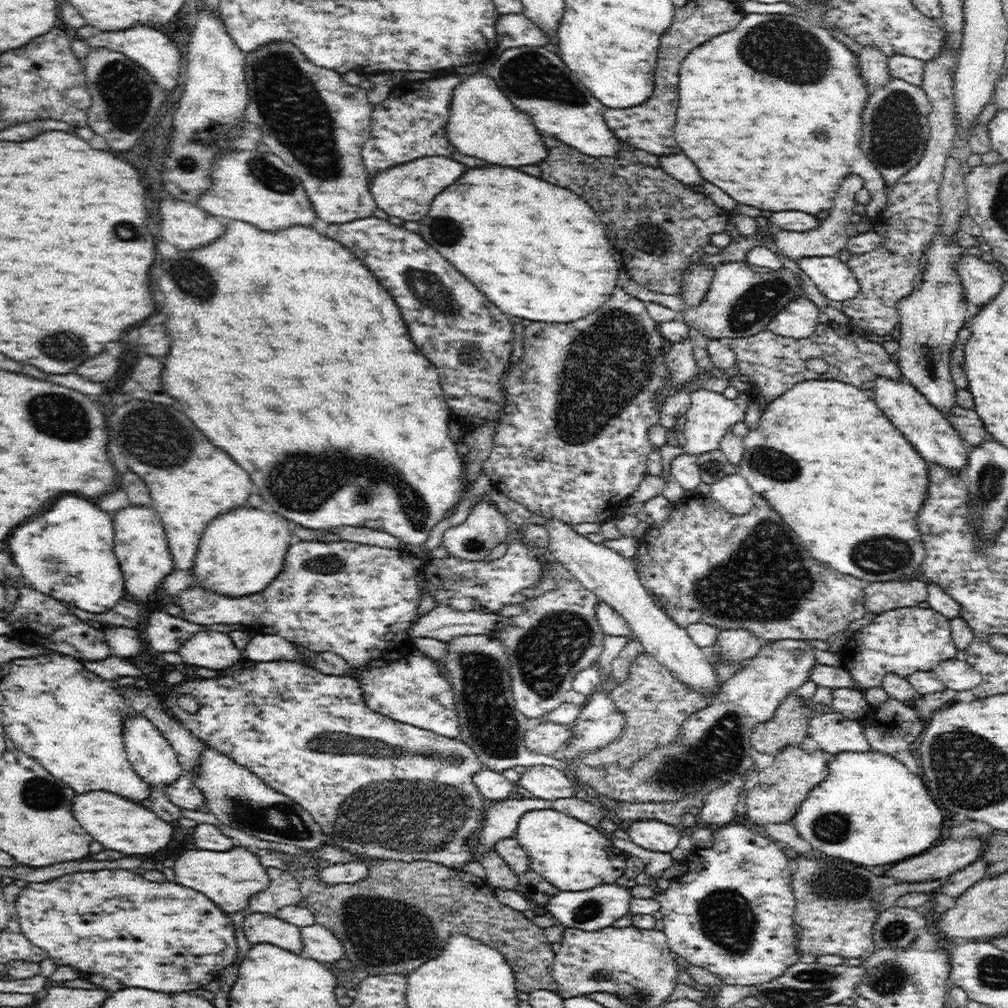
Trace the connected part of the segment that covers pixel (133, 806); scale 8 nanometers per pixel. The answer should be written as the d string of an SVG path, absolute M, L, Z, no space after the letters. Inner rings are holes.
M112 792L78 794L72 804L72 814L94 840L104 844L104 848L112 848L124 854L156 852L164 848L172 840L172 834L174 834L170 822L164 822L142 804L124 800Z

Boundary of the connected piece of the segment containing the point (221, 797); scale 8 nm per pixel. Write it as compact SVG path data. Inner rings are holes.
M212 747L203 748L194 781L203 792L205 804L220 824L238 828L262 840L292 844L308 851L318 850L325 843L320 824L304 807L288 795L270 788L250 769L238 765L232 757Z

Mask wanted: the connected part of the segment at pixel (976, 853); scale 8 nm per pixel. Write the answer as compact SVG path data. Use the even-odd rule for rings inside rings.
M974 836L958 841L944 840L928 852L906 859L888 870L888 876L900 882L924 882L946 879L950 874L976 862L982 854L984 837Z

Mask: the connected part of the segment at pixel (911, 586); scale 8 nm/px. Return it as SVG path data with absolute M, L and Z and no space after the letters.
M923 578L865 583L864 605L880 614L900 607L916 606L928 599L927 582Z

